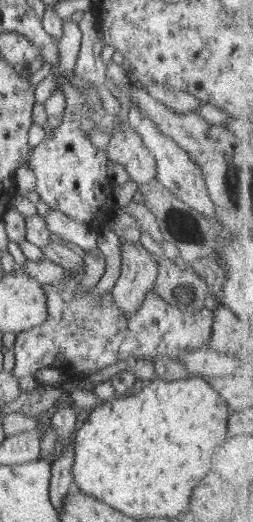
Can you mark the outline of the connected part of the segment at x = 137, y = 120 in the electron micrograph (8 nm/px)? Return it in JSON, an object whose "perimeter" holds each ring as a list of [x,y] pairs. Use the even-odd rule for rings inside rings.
{"perimeter":[[[131,101],[129,102],[128,122],[140,134],[144,145],[150,150],[150,153],[156,160],[156,178],[162,183],[164,188],[180,201],[192,207],[192,209],[196,209],[196,211],[217,222],[215,205],[208,194],[208,189],[205,187],[203,173],[201,172],[201,168],[191,159],[190,154],[184,151],[170,136],[161,131],[156,126],[156,123],[152,122],[150,116],[146,112],[140,111],[138,106],[131,104]]]}

